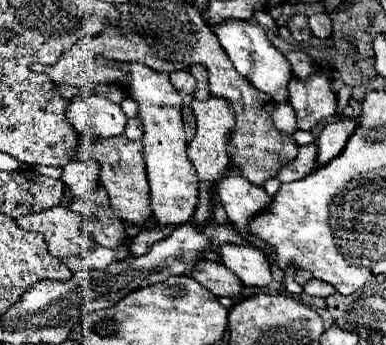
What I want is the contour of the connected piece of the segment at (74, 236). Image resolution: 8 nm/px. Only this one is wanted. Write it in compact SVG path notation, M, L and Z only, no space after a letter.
M54 206L38 214L26 214L16 222L22 230L42 234L50 254L56 258L76 256L94 246L94 242L82 234L82 216L64 206Z

